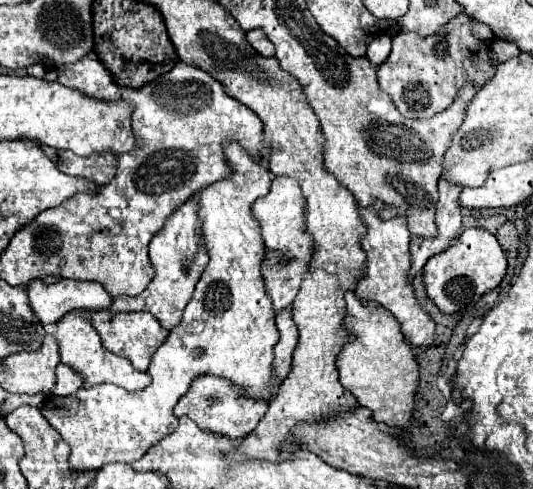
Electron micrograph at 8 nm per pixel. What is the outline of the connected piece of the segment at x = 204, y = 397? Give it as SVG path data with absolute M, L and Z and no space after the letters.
M204 375L204 377L198 377L192 383L190 391L178 401L178 405L174 407L174 415L176 417L188 415L202 429L208 429L208 431L220 433L220 435L228 435L228 437L234 439L234 437L242 437L246 433L254 431L254 427L266 415L266 409L268 409L268 403L244 397L240 393L240 389L234 387L234 385L230 385L228 381L224 381L220 377Z

